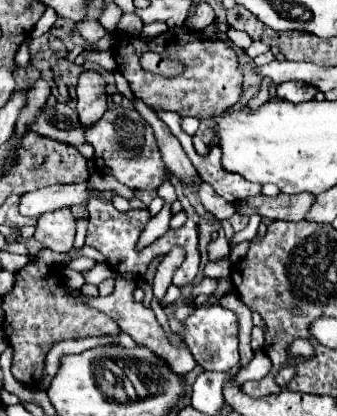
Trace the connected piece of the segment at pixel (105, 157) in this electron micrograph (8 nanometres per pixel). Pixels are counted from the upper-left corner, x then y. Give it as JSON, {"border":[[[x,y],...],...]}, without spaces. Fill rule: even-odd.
{"border":[[[136,112],[134,120],[106,120],[102,118],[86,130],[86,142],[94,148],[94,164],[100,174],[110,174],[132,190],[156,190],[170,180],[170,170],[160,158],[160,150],[152,126]]]}

